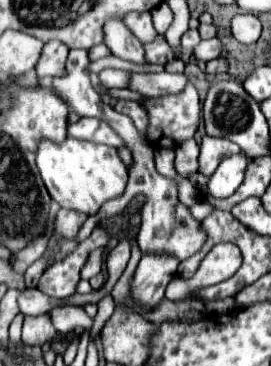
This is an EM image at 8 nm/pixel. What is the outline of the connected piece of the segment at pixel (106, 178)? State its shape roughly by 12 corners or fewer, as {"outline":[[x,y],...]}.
{"outline":[[40,140],[36,164],[62,208],[96,214],[128,170],[116,148]]}

